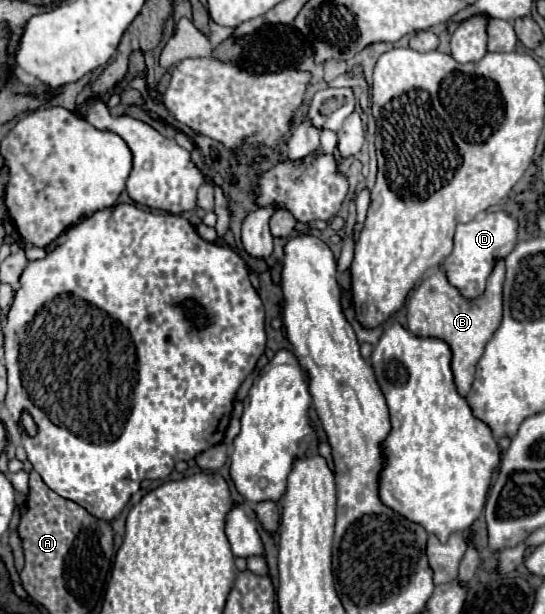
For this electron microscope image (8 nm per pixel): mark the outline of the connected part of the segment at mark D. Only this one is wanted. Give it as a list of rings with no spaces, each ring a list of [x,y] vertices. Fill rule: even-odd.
[[[506,210],[484,212],[466,224],[458,224],[454,232],[454,250],[442,262],[448,282],[460,290],[462,298],[474,300],[484,294],[486,280],[496,264],[496,260],[506,258],[518,242],[518,218],[510,216]]]

